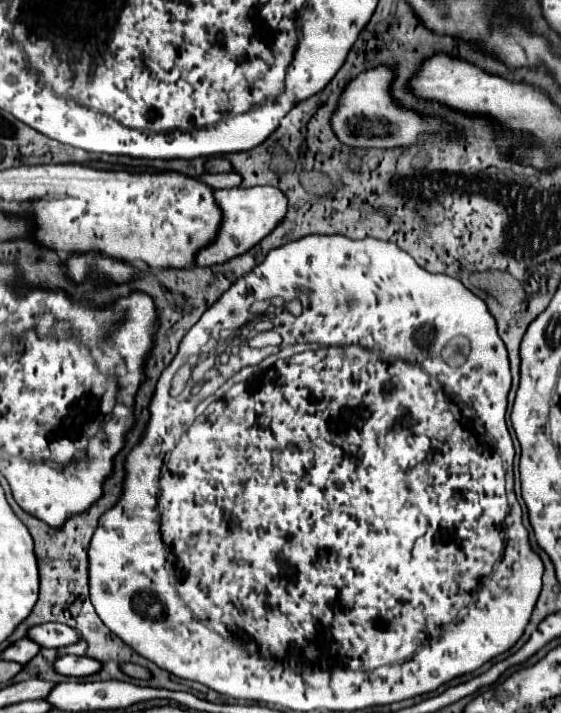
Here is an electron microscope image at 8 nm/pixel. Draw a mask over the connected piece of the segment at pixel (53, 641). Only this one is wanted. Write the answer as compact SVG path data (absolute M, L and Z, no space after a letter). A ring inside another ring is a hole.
M47 622L47 624L31 626L27 630L27 638L33 640L35 644L39 644L41 648L63 648L63 646L75 644L79 636L69 626Z

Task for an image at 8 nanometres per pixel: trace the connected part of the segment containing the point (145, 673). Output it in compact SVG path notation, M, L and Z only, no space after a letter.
M123 664L123 666L119 666L127 676L131 676L131 678L149 678L149 670L147 668L143 668L143 666L139 666L139 664Z

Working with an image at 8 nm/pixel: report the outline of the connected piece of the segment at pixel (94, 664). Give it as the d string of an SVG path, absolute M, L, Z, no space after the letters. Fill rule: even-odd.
M59 656L53 662L53 668L63 676L89 676L99 672L99 662L83 656Z

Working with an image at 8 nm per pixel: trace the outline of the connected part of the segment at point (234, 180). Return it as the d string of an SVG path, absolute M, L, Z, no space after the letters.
M227 172L227 174L201 174L195 180L211 186L211 188L233 188L239 186L241 180L235 172Z

